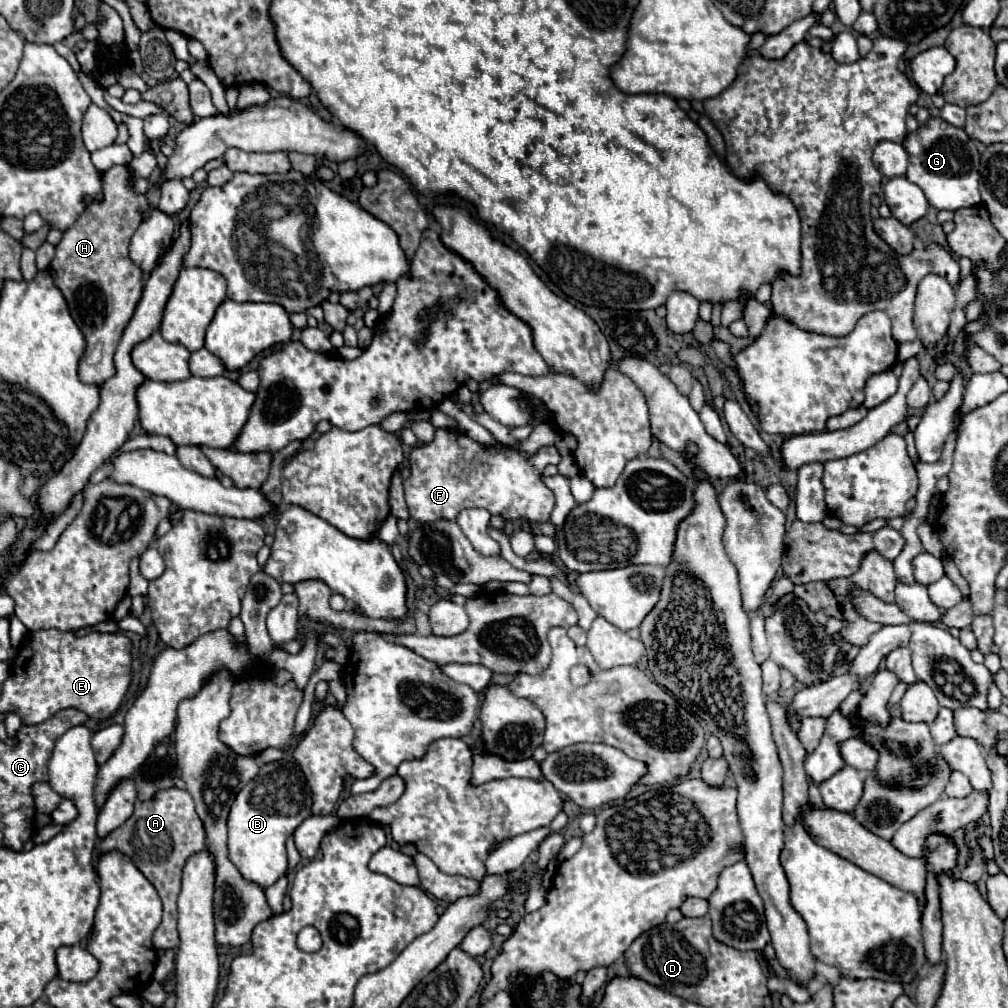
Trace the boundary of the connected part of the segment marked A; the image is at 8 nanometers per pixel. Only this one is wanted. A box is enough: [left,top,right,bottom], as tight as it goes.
[98,788,206,950]

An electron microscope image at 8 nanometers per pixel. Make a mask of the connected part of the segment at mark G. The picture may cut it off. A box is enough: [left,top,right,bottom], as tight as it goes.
[902,118,980,212]

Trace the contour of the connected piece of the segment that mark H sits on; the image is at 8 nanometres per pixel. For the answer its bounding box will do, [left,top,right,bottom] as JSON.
[50,166,148,386]

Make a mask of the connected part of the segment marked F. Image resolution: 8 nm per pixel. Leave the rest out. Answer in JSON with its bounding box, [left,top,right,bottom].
[404,430,560,530]

